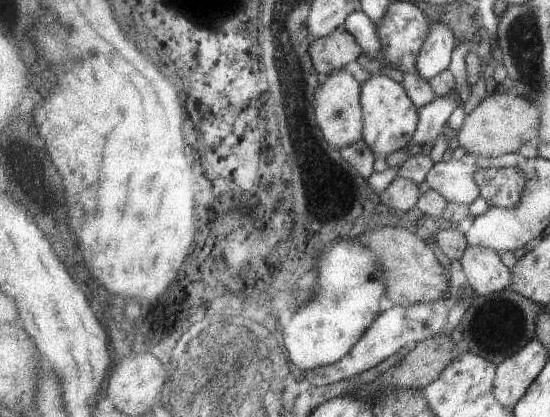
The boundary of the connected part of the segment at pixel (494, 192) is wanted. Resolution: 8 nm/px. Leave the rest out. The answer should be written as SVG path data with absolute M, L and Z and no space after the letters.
M496 164L475 174L479 195L489 206L513 208L521 202L528 178L521 167Z

